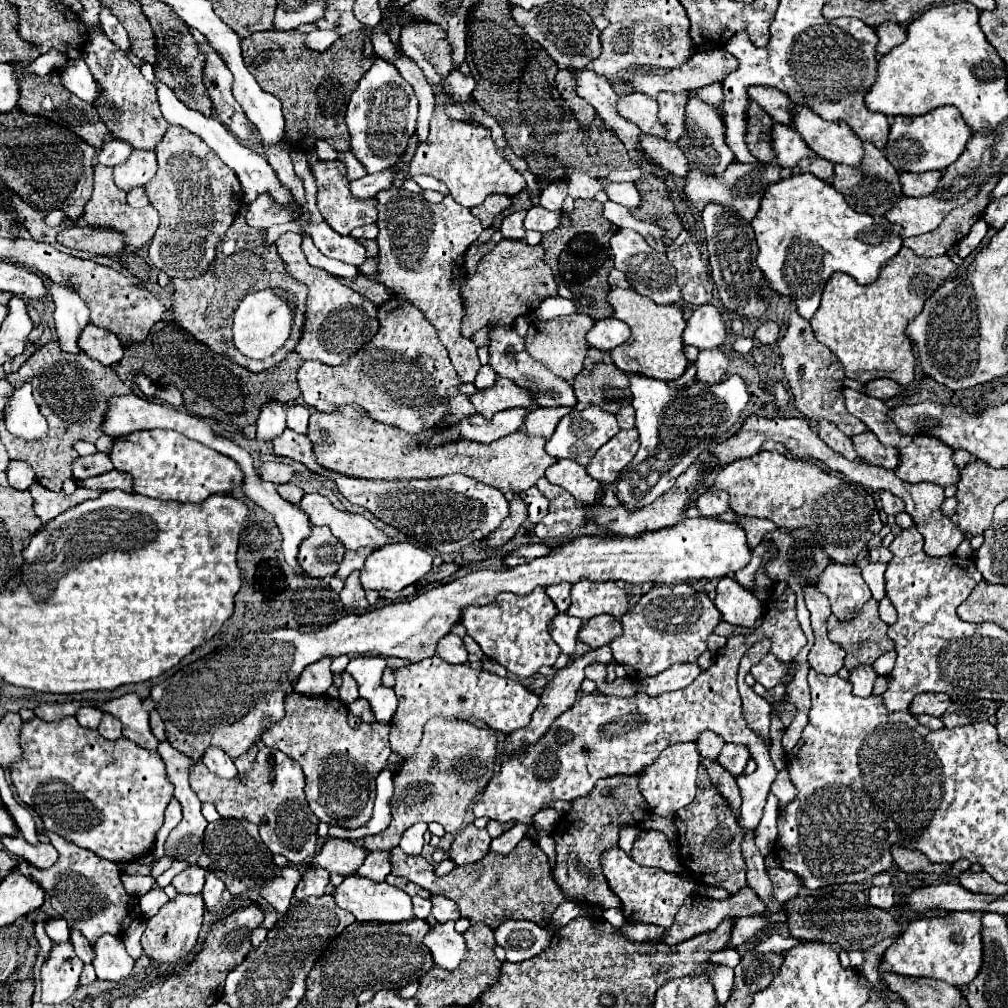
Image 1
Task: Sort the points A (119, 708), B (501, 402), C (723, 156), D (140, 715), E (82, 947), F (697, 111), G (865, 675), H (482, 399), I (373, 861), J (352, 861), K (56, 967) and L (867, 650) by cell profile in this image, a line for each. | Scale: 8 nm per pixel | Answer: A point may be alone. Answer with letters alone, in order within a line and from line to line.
A D
B H
C F
E
G
I
J
K
L

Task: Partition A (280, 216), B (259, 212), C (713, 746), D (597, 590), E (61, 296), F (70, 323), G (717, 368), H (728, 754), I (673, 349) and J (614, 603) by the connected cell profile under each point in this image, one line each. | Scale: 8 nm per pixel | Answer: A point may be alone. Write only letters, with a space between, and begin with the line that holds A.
A B
C
D J
E F
G
H
I

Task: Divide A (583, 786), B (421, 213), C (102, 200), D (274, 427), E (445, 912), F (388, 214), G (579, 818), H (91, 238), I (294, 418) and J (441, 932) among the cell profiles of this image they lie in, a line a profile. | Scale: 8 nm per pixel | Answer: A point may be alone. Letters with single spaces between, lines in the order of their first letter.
A
B F
C
D
E
G
H
I
J

